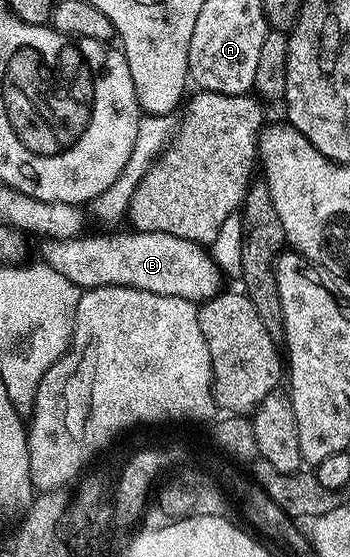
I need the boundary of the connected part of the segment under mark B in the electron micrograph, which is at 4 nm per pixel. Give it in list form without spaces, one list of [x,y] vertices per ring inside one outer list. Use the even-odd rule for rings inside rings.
[[[137,230],[129,233],[96,234],[93,238],[81,236],[66,240],[43,239],[39,243],[41,245],[40,254],[44,257],[43,265],[54,272],[62,272],[62,276],[66,276],[66,280],[70,280],[70,284],[80,287],[81,291],[102,288],[103,286],[129,286],[162,296],[178,296],[197,304],[221,293],[221,275],[216,269],[216,263],[212,261],[211,253],[201,243],[182,240],[178,236],[170,236],[166,232]]]

